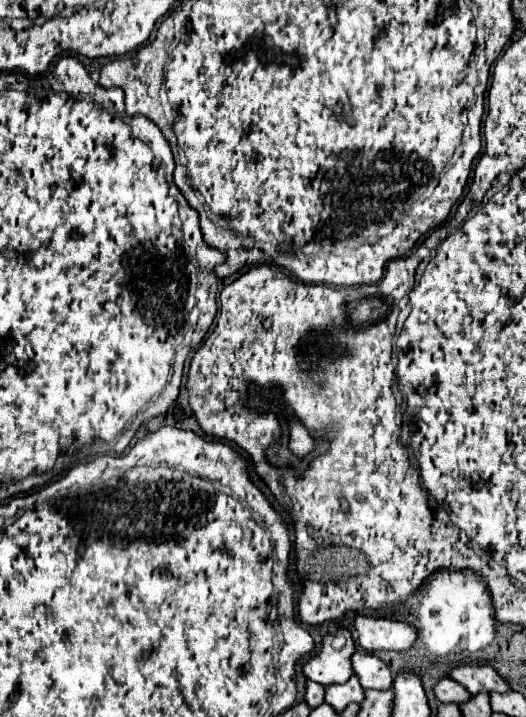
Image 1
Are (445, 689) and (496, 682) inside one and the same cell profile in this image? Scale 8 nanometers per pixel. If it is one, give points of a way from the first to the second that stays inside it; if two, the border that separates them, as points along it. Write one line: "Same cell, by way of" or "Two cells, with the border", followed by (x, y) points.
Two cells, with the border (444, 675), (457, 682), (457, 684), (461, 684), (472, 697)

